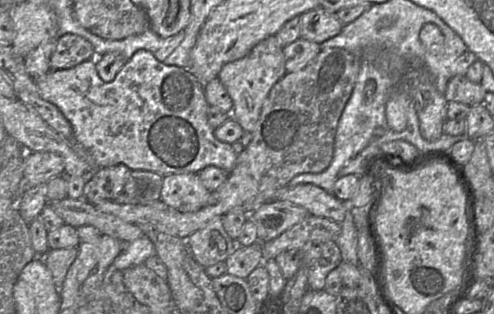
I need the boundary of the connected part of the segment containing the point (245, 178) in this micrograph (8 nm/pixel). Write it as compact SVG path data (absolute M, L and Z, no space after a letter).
M329 48L329 49L321 50L321 52L303 69L293 73L287 73L283 78L281 78L277 83L275 83L274 86L271 88L268 94L268 97L266 98L262 106L261 113L254 130L252 132L249 132L250 142L244 148L244 150L240 154L238 154L236 165L234 169L231 171L226 182L221 186L219 186L216 190L212 191L212 195L210 197L209 203L205 207L201 208L200 210L182 212L173 207L170 207L169 205L164 203L162 200L155 201L155 202L138 201L137 199L129 197L125 192L123 192L121 195L119 195L115 199L105 200L97 204L94 204L95 207L101 212L114 215L125 222L134 223L138 226L152 225L158 231L170 234L175 237L179 237L181 239L187 239L188 236L193 232L205 227L206 224L209 224L215 218L222 218L226 213L228 213L233 209L241 209L247 213L251 213L257 210L262 205L271 201L275 201L278 195L278 191L282 188L287 187L290 180L296 175L302 174L302 173L309 173L309 172L319 173L324 171L331 164L333 159L333 154L334 154L334 142L335 142L338 123L342 115L342 112L345 108L345 105L348 102L349 98L351 97L360 69L361 69L361 59L358 55L355 55L354 53L343 48Z

